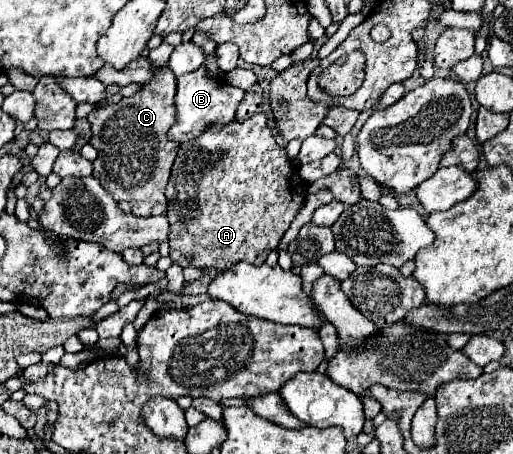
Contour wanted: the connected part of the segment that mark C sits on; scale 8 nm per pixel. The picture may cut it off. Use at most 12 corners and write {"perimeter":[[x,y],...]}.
{"perimeter":[[176,77],[88,115],[94,177],[136,217],[166,215]]}

